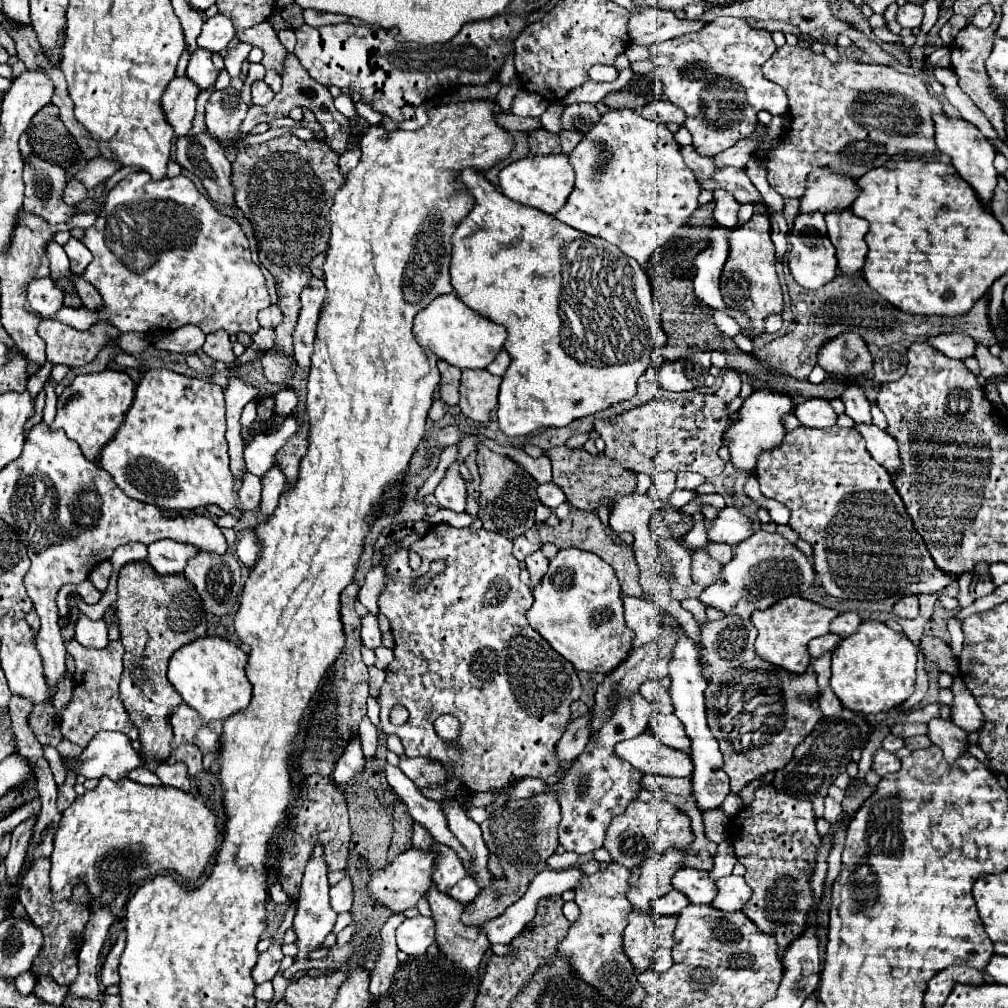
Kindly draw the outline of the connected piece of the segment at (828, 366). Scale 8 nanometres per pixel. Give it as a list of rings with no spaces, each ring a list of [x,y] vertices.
[[[845,332],[827,342],[819,352],[819,366],[827,376],[863,378],[873,370],[873,358],[857,332]]]

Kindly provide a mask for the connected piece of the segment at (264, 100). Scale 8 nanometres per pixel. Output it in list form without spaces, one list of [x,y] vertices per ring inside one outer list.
[[[259,80],[259,82],[255,82],[255,84],[251,86],[251,102],[257,104],[257,106],[269,104],[273,96],[275,96],[275,94],[271,92],[271,88],[269,88],[263,80]]]

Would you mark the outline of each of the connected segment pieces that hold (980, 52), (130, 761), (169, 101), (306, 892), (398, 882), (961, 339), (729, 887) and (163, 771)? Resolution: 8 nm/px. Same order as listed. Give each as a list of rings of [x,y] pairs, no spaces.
[[[995,18],[995,20],[991,22],[991,26],[985,28],[985,30],[977,30],[975,26],[963,28],[963,30],[957,34],[955,44],[953,44],[953,52],[951,52],[951,70],[957,74],[961,90],[963,90],[963,92],[975,102],[975,106],[987,116],[987,120],[991,122],[991,126],[997,130],[999,138],[1005,142],[1003,108],[1001,108],[1001,104],[997,102],[997,96],[991,94],[991,90],[989,90],[989,78],[987,78],[987,72],[985,72],[985,60],[987,60],[987,56],[991,54],[993,38],[995,38],[997,26],[999,26],[999,20]]]
[[[99,732],[83,754],[73,762],[77,774],[85,778],[109,776],[113,782],[127,778],[133,768],[143,766],[145,760],[133,750],[131,740],[121,732]]]
[[[187,76],[175,78],[161,96],[161,108],[165,112],[165,120],[173,126],[177,138],[185,136],[191,130],[197,96],[199,96],[197,86],[189,82]]]
[[[317,844],[309,864],[305,866],[301,894],[297,898],[297,914],[295,914],[295,920],[293,920],[293,930],[297,932],[299,958],[303,958],[303,960],[307,960],[307,952],[309,950],[315,950],[325,940],[325,936],[333,930],[335,920],[337,920],[337,912],[333,912],[331,906],[329,906],[327,874],[329,874],[329,870],[327,870],[327,864],[323,860],[323,848],[321,848],[321,844]]]
[[[409,848],[407,852],[399,854],[393,864],[387,868],[375,872],[367,884],[371,896],[379,906],[387,906],[393,912],[405,912],[413,906],[417,906],[419,898],[425,896],[425,892],[431,886],[431,874],[433,874],[433,864],[435,864],[435,852],[431,850],[419,850],[419,848]]]
[[[965,334],[933,336],[929,338],[929,344],[939,352],[943,352],[947,358],[955,358],[955,360],[965,360],[969,356],[975,356],[975,346],[977,346],[977,342]]]
[[[723,876],[717,880],[717,896],[711,902],[713,908],[719,908],[723,912],[737,912],[743,908],[743,904],[751,896],[751,888],[745,884],[743,876]]]
[[[163,762],[163,764],[159,764],[155,768],[155,774],[161,778],[161,782],[165,786],[177,786],[181,790],[189,790],[191,788],[187,768],[181,762]]]

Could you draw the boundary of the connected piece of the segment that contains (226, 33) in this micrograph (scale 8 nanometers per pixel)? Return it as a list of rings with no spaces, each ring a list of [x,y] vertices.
[[[213,16],[203,24],[203,30],[197,38],[197,46],[209,50],[211,54],[227,48],[231,38],[235,36],[235,28],[227,16]]]

